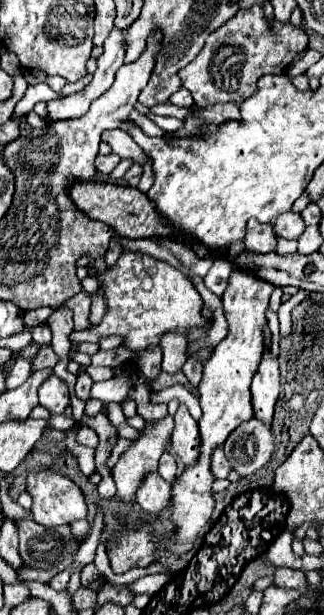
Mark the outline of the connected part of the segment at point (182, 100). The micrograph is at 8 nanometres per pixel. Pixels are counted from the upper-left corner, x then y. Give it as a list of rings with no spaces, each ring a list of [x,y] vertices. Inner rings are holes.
[[[181,88],[179,92],[175,92],[175,94],[169,98],[169,102],[175,104],[175,106],[183,106],[183,108],[191,108],[191,106],[193,106],[193,98],[191,98],[189,90],[185,90],[185,88]]]

